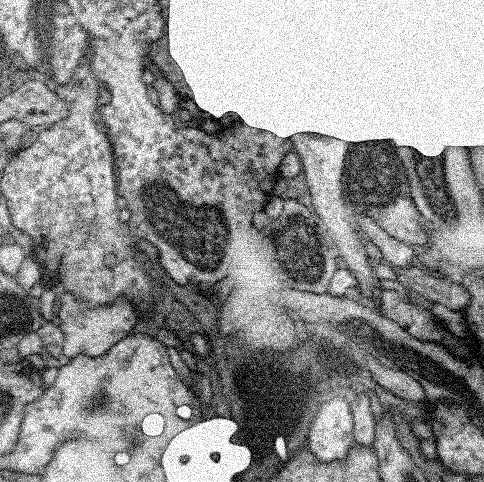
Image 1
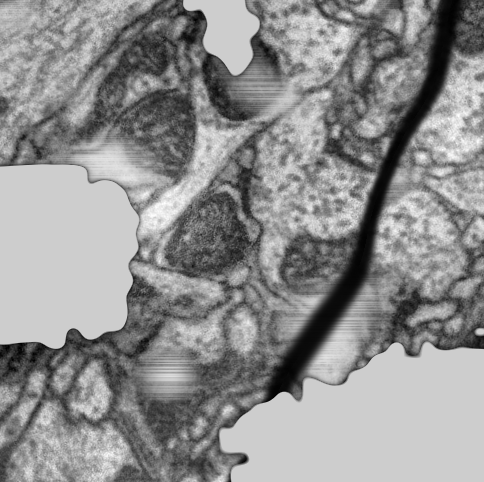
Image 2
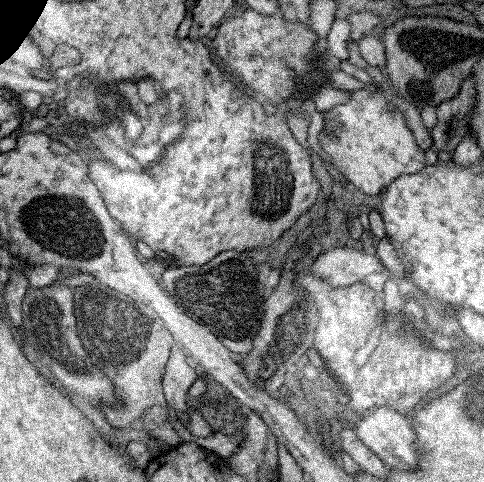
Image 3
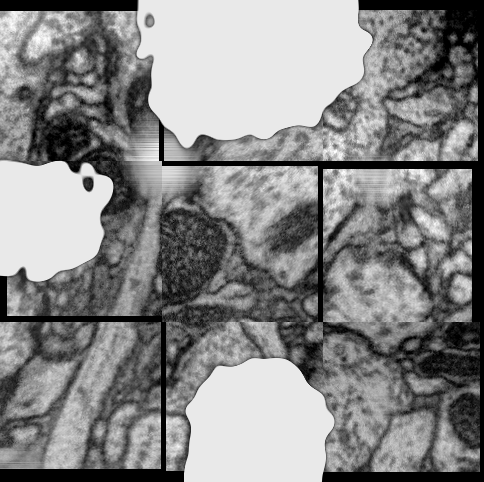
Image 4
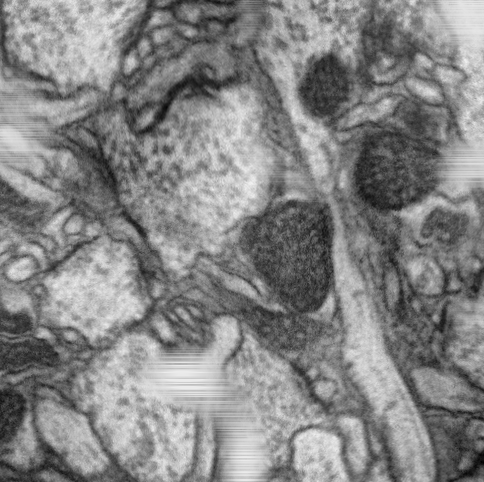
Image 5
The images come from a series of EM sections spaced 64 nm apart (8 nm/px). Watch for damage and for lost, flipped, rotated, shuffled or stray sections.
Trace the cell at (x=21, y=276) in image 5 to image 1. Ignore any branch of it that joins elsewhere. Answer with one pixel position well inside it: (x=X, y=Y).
(x=9, y=258)

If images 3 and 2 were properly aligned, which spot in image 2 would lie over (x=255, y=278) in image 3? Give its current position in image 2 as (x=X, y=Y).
(x=235, y=267)

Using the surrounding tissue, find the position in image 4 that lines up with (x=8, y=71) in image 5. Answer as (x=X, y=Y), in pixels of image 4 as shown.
(x=447, y=73)

